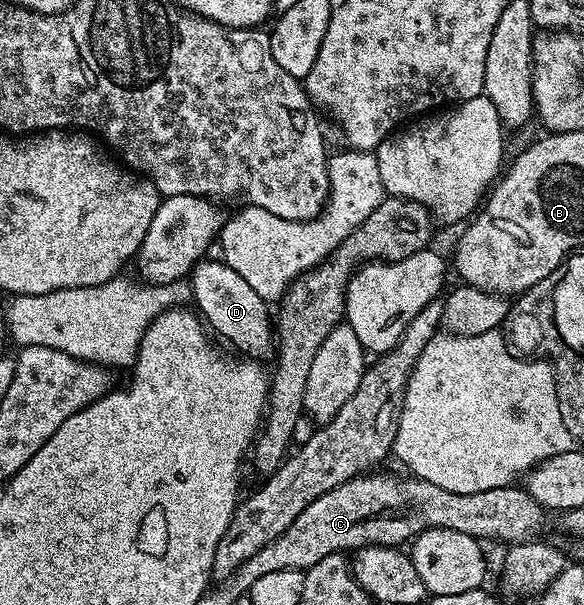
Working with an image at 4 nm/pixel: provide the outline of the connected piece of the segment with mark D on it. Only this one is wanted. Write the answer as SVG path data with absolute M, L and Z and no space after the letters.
M210 260L199 261L188 274L188 289L192 294L192 301L194 297L193 304L197 312L215 334L218 332L220 336L227 337L236 348L243 349L238 351L254 359L265 358L265 353L269 349L271 352L276 341L268 304L261 298L260 293L254 290L251 278L247 274L238 274L225 260Z

